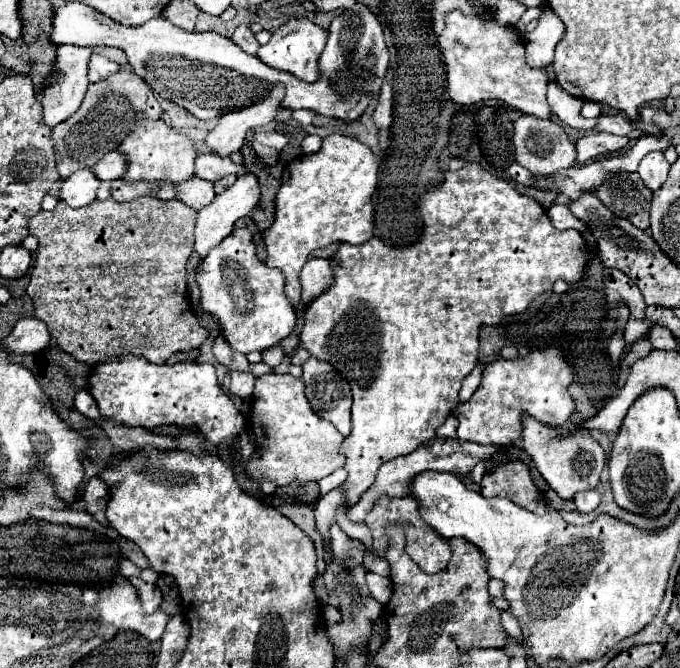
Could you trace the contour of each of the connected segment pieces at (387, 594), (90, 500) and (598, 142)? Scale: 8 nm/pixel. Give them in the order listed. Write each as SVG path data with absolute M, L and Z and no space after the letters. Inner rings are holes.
M365 571L365 581L367 581L367 587L371 591L371 595L381 603L381 605L387 605L387 601L391 599L393 595L393 583L389 577L381 577L373 571Z
M93 477L89 479L85 491L83 491L83 501L85 501L85 509L99 521L99 523L107 523L107 515L105 515L105 507L109 503L109 489L105 485L105 481L101 477Z
M593 131L591 135L585 135L575 141L577 147L577 163L587 163L595 157L601 157L605 153L621 151L629 143L629 137L619 137L611 133L599 133Z

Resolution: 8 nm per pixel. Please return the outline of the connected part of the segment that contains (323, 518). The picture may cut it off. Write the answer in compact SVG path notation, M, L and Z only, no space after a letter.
M343 487L329 491L315 503L315 523L317 523L317 531L323 539L329 539L329 527L331 527L331 523L335 523L339 509L347 509Z

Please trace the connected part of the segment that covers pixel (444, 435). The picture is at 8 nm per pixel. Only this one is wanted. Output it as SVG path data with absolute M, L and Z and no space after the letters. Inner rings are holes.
M451 413L447 417L447 421L435 431L435 435L441 437L441 439L453 439L453 437L457 437L457 423L459 423L457 413Z

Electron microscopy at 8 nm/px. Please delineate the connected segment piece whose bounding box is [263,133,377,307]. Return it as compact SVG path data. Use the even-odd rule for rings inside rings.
M331 133L323 137L323 145L317 153L301 155L283 169L281 189L275 197L275 217L271 227L263 231L263 241L267 247L267 265L281 269L287 277L285 291L293 307L297 307L301 297L301 285L297 283L299 271L305 265L311 251L327 247L335 241L347 241L357 245L373 235L371 193L375 191L375 185L377 185L377 159L373 151L361 141L341 133Z

